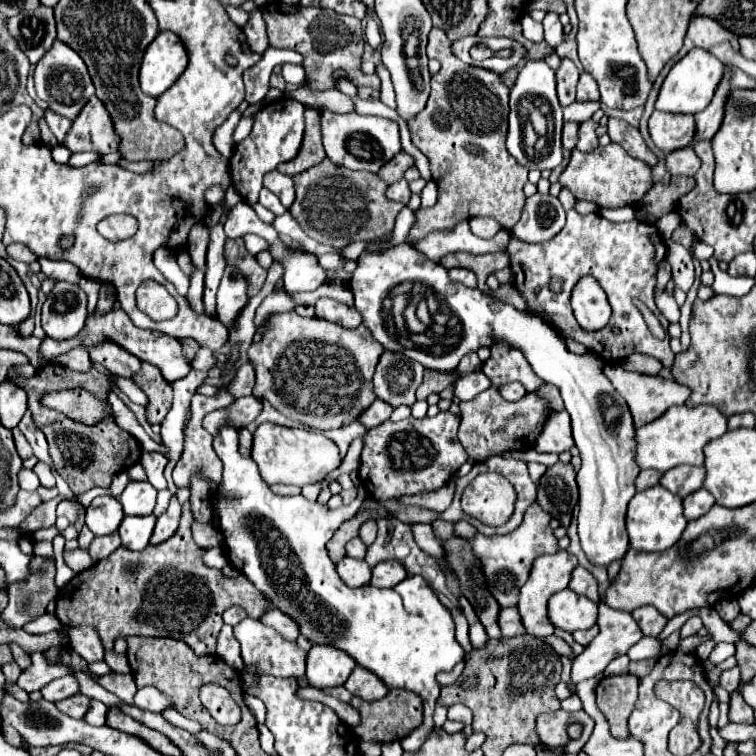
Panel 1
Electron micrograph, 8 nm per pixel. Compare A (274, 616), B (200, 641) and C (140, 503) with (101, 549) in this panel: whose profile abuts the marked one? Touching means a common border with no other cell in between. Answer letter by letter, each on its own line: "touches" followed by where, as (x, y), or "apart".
A: apart
B: touches (107, 556)
C: apart

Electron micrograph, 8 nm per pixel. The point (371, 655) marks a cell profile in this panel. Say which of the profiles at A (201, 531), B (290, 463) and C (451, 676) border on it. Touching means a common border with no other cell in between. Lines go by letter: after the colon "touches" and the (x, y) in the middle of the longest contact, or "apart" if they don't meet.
A: touches (220, 532)
B: touches (258, 472)
C: touches (446, 670)

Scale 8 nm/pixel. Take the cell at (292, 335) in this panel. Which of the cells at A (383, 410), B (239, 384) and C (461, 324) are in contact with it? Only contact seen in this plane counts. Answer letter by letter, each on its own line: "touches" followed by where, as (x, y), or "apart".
A: touches (370, 405)
B: touches (254, 375)
C: touches (373, 336)

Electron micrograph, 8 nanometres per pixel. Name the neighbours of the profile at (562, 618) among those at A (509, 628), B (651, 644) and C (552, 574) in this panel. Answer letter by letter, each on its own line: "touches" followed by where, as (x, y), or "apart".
A: apart
B: apart
C: touches (547, 607)

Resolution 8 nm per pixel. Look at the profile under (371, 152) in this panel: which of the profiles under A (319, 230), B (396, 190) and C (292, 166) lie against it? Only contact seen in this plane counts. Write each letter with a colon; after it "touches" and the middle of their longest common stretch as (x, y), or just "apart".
A: touches (349, 168)
B: apart
C: touches (320, 135)

